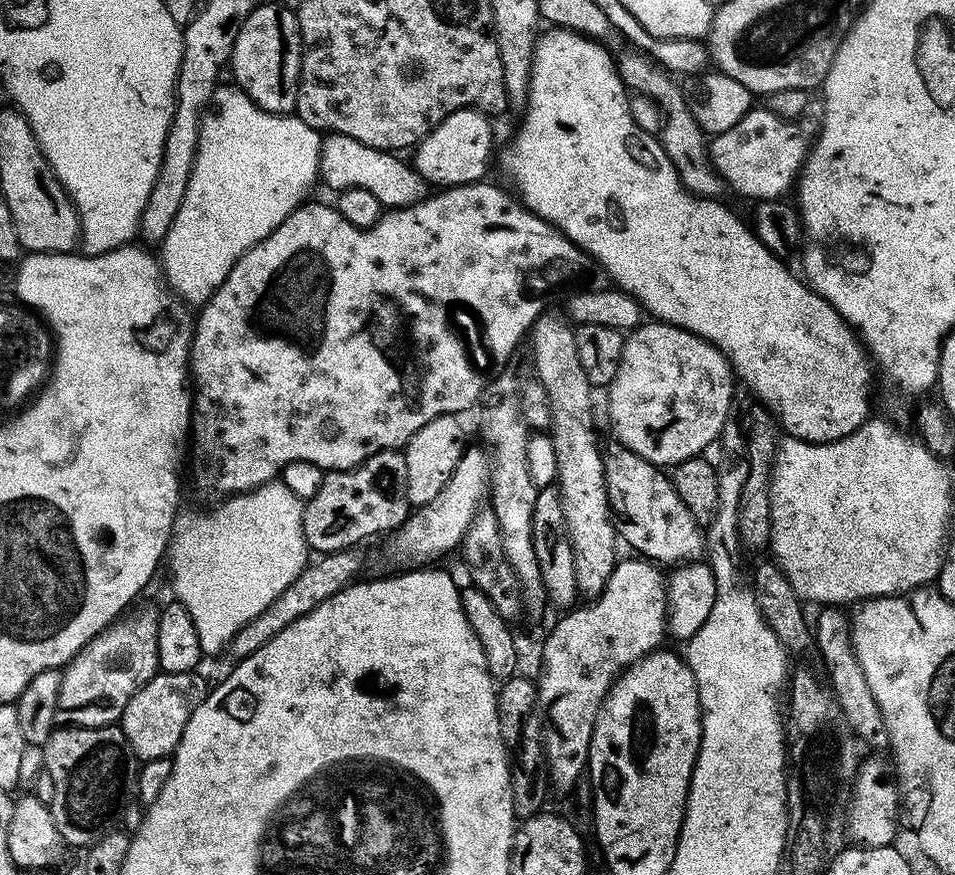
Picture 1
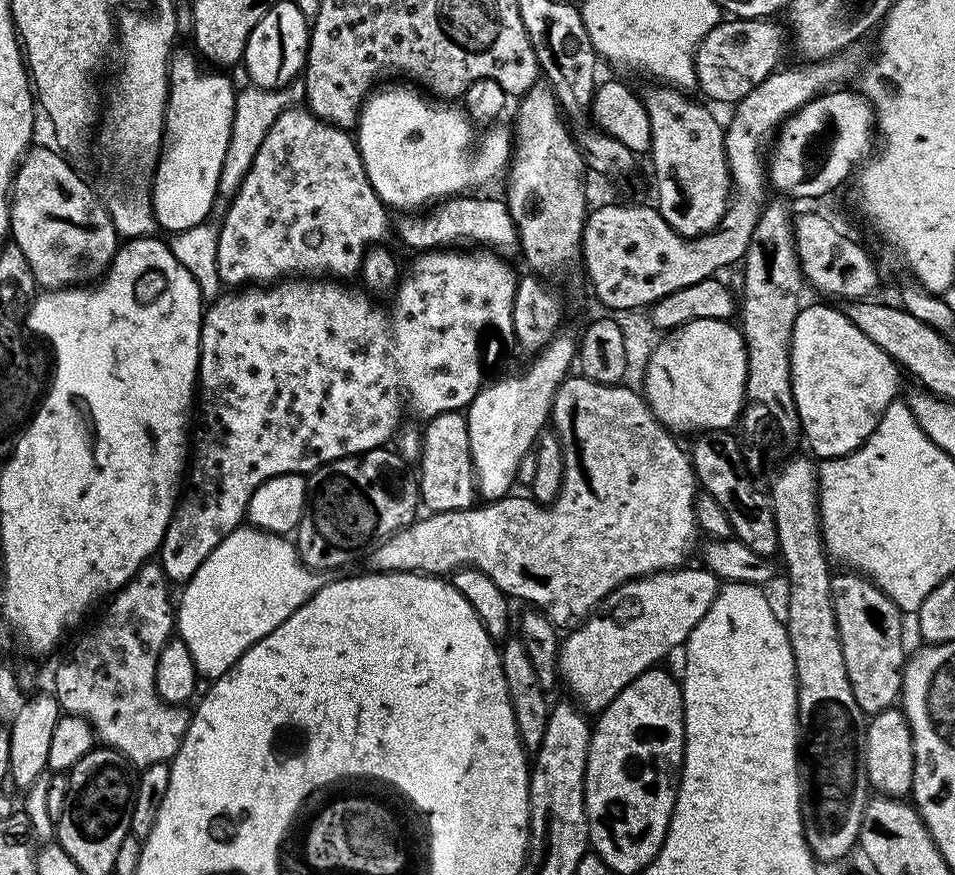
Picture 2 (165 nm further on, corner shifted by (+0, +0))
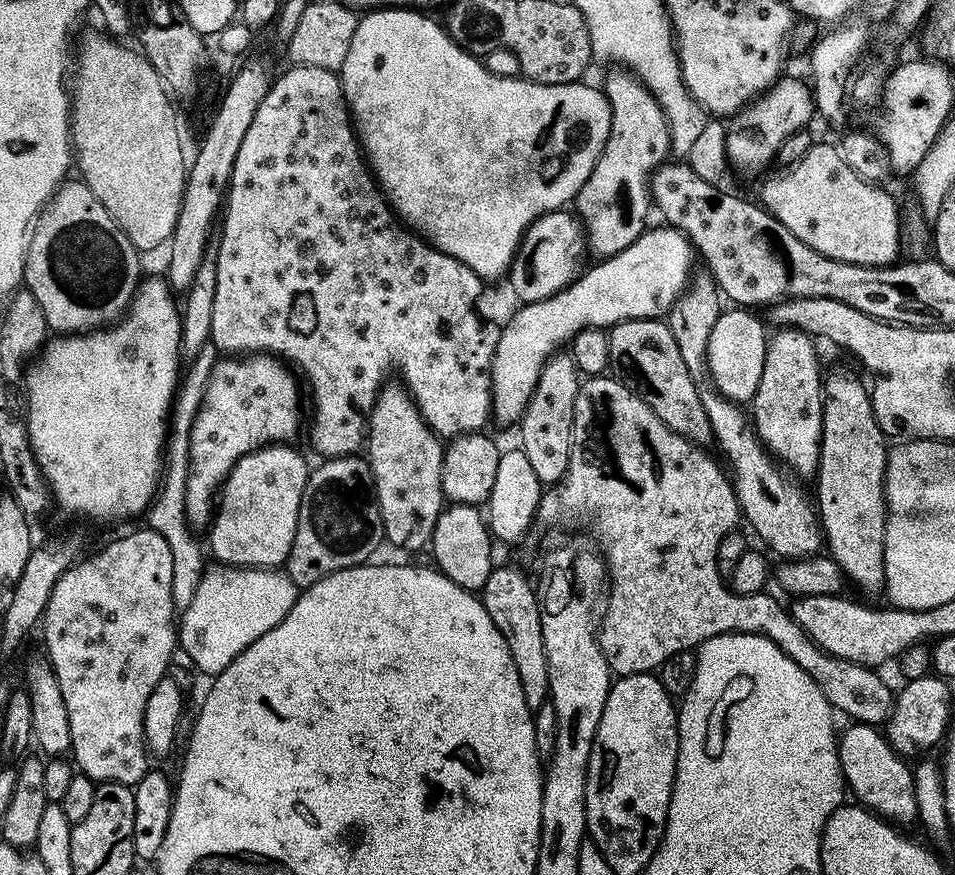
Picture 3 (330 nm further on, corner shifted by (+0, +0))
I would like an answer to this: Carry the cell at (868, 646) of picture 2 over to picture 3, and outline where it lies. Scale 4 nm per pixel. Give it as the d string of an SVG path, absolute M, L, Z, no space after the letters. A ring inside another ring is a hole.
M836 372L832 377L825 379L822 384L822 395L824 397L824 417L822 418L822 436L820 438L820 461L816 467L814 483L816 483L816 500L814 496L814 504L818 509L818 519L822 529L823 539L826 541L827 555L837 563L849 581L852 580L864 592L878 593L884 588L884 568L883 568L883 546L884 535L886 534L887 515L885 507L885 472L887 470L888 455L890 453L889 445L886 443L884 431L876 424L876 419L872 413L872 402L870 399L869 389L856 376L850 376L846 372Z

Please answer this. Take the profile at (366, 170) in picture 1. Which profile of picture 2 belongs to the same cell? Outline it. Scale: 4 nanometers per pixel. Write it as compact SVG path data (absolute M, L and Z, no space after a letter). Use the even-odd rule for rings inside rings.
M461 194L437 203L423 214L408 214L400 224L400 236L412 250L440 250L447 246L460 246L463 240L473 240L473 245L495 250L500 254L516 252L518 241L516 227L508 213L508 205L503 199L479 200L476 194Z

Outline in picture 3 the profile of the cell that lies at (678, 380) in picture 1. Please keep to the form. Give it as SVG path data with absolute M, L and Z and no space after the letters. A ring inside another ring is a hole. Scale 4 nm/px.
M739 306L731 310L733 312L721 311L714 322L714 330L710 330L706 372L710 380L712 376L711 383L720 395L733 402L748 402L758 390L758 378L762 378L769 333L764 332L764 324L755 316L755 311Z

